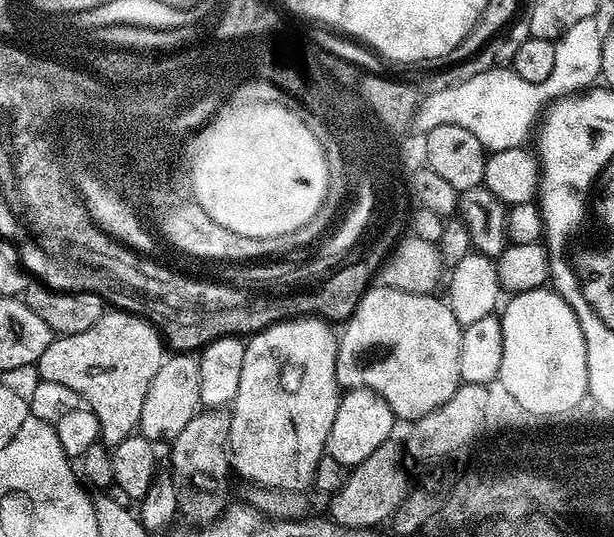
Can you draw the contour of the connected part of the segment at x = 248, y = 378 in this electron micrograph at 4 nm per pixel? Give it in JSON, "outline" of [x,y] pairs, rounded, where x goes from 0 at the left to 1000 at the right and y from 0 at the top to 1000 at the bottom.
{"outline":[[[484,592],[464,600],[453,600],[436,615],[425,615],[410,622],[399,637],[399,678],[393,678],[393,715],[386,715],[386,737],[373,764],[376,780],[376,864],[384,885],[404,890],[422,905],[436,905],[441,912],[493,912],[513,896],[516,864],[526,855],[536,819],[536,804],[542,797],[542,782],[549,782],[549,760],[555,739],[555,721],[546,698],[546,672],[549,670],[549,622],[534,601],[523,592]]]}

